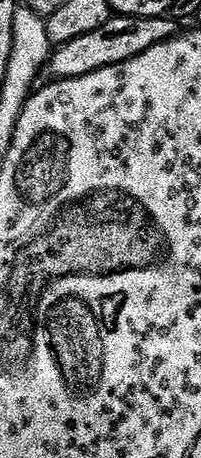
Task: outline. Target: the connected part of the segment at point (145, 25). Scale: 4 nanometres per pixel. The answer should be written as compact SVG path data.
M110 16L107 24L103 24L103 28L95 28L95 32L87 32L87 36L78 36L77 39L56 47L49 56L48 73L53 73L54 79L78 78L91 72L99 72L99 68L123 64L147 52L147 48L155 48L155 44L177 37L179 27L176 25L178 26L178 23L169 16L159 18Z

